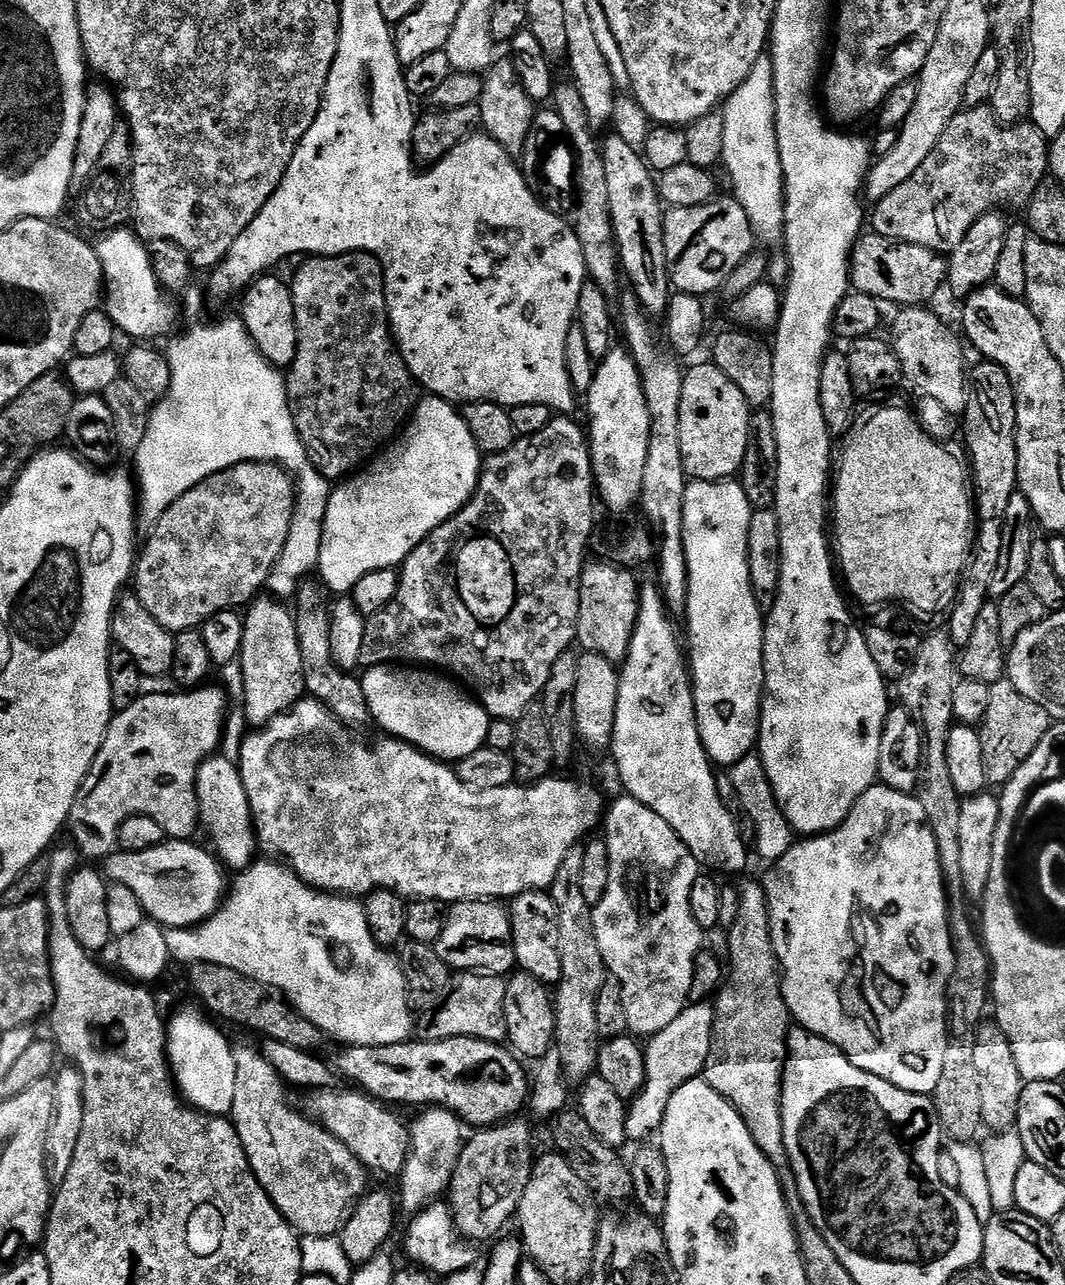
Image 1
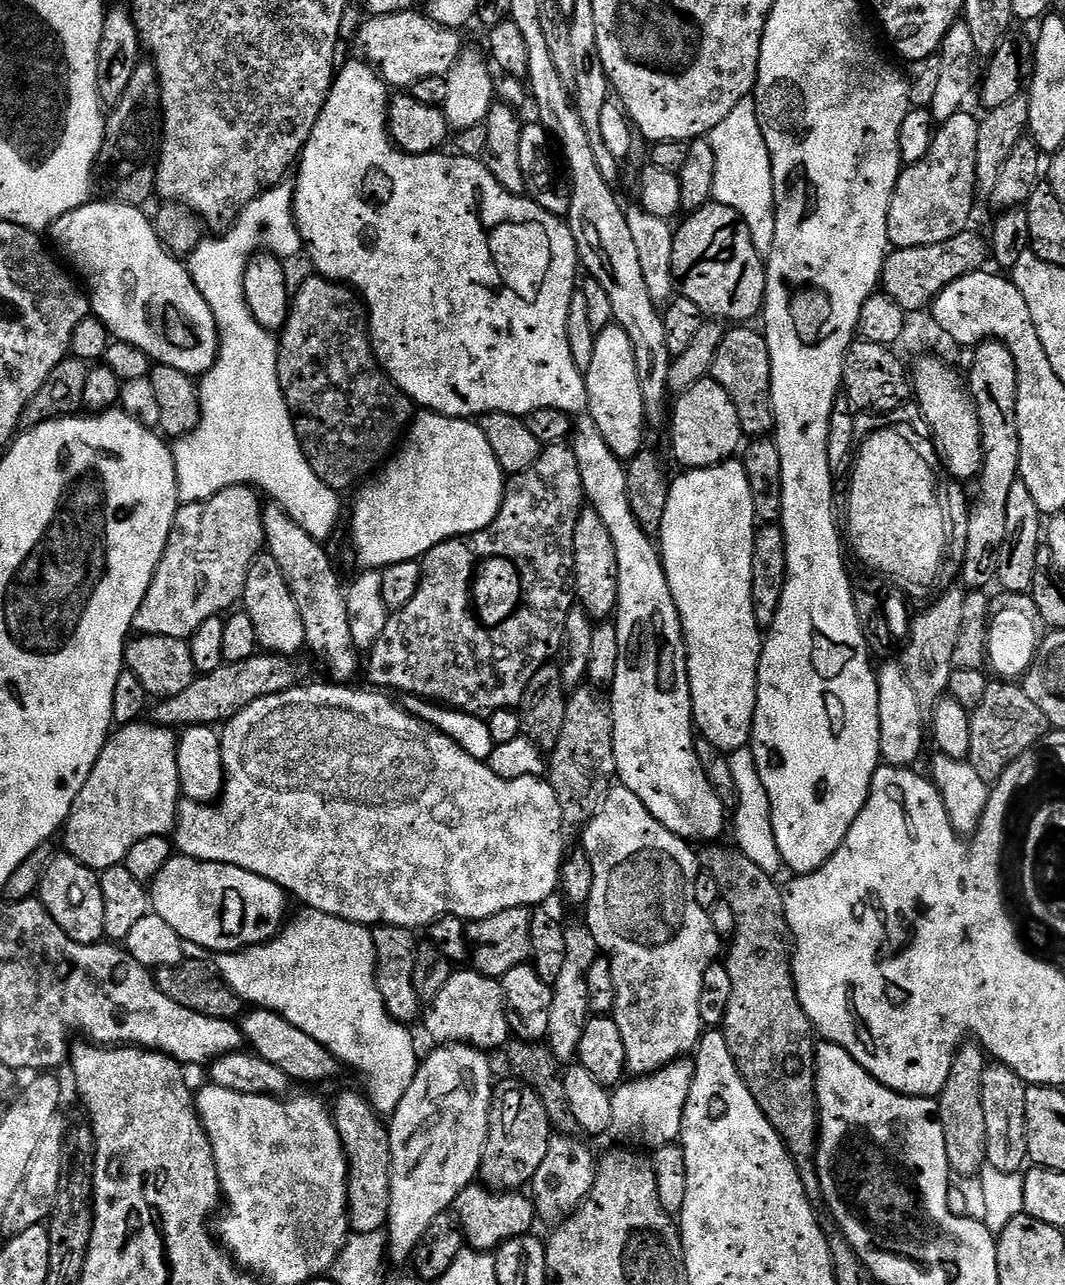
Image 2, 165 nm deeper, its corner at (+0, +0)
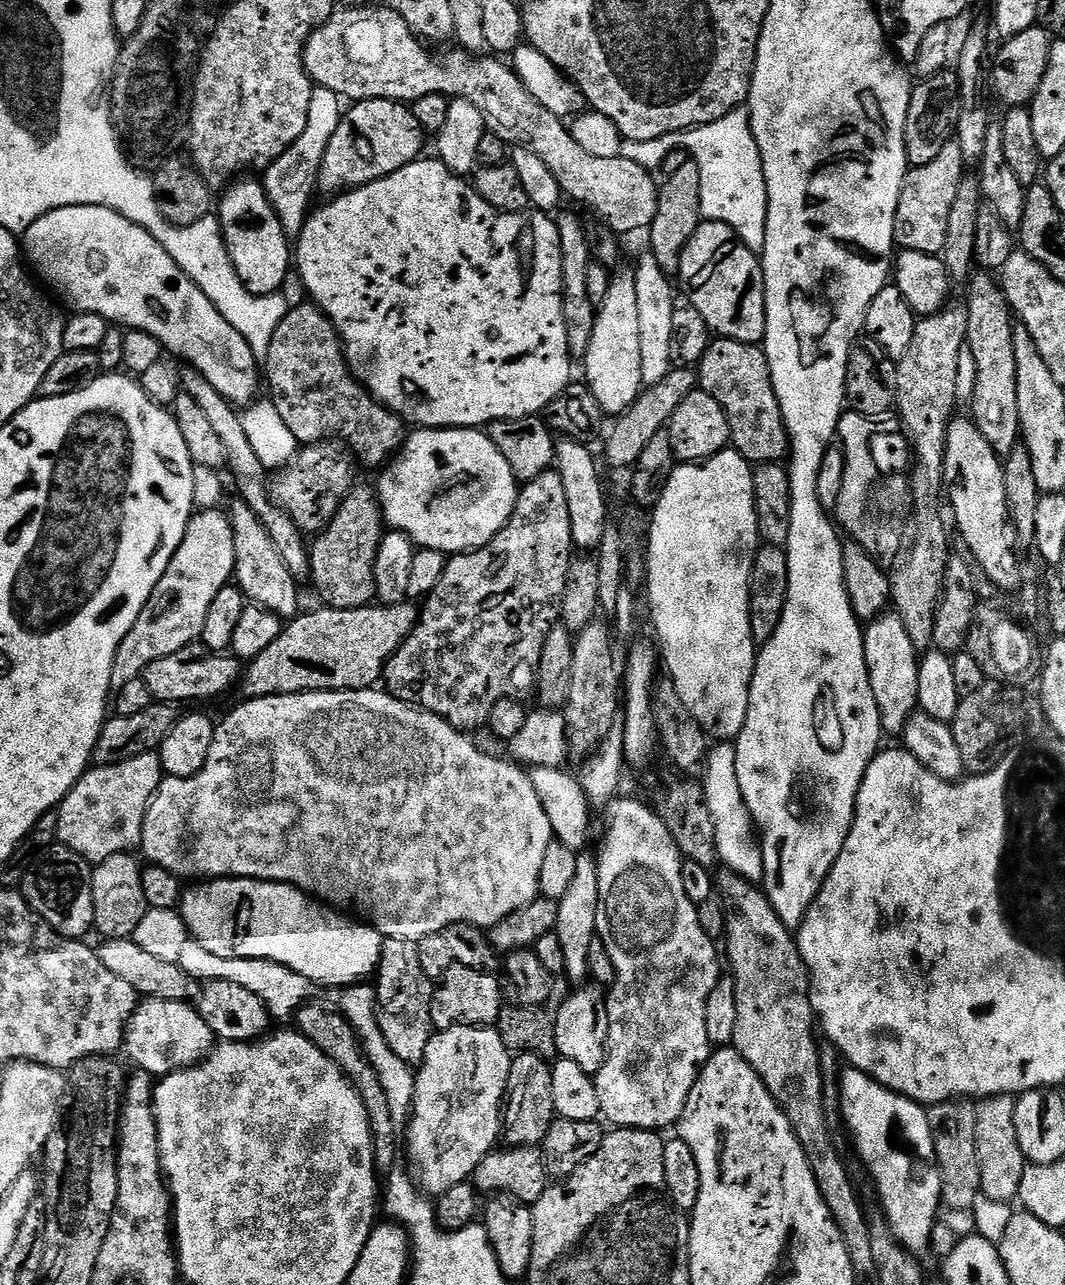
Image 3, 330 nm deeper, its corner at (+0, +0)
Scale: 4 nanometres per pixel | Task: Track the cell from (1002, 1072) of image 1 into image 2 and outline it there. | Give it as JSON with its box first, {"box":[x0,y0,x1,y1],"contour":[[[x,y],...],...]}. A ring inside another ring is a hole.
{"box":[982,1062,1029,1172],"contour":[[[992,1062],[982,1074],[982,1114],[986,1114],[986,1164],[1003,1172],[1020,1172],[1029,1159],[1026,1094],[1029,1085],[1005,1064]]]}

